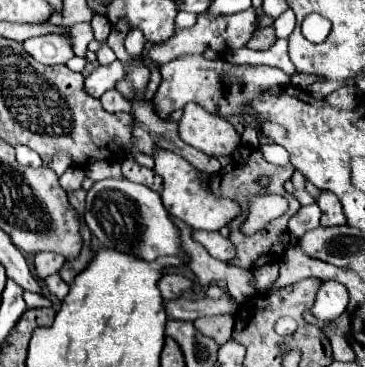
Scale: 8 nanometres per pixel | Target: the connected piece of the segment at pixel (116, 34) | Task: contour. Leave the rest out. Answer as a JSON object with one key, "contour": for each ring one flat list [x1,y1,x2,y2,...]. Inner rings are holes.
{"contour":[[118,20,118,24,112,26,110,36,108,36,108,46,114,50,116,58,122,60,124,64,130,62,130,58,132,58,132,56,126,52,126,48,124,48,124,38,126,38,128,30,130,30,130,24,126,24,126,20]]}

